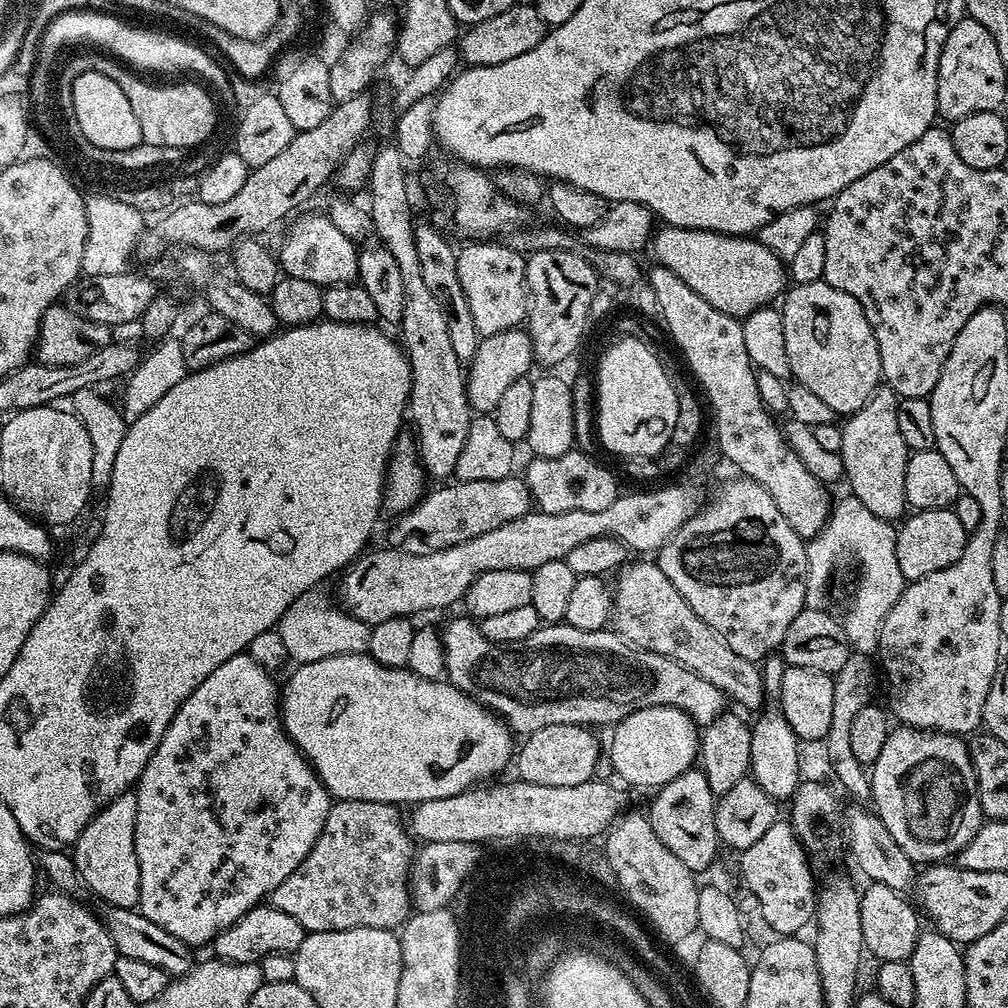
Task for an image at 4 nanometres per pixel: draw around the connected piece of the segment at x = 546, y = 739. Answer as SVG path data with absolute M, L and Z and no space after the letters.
M558 722L558 726L542 726L542 730L534 730L523 737L524 745L519 745L514 756L515 775L526 782L534 782L538 786L579 786L581 782L596 776L596 763L602 758L602 744L596 741L593 729L583 724L567 724Z

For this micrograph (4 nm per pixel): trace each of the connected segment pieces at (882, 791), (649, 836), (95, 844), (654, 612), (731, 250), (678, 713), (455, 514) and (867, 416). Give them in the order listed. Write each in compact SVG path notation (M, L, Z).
M893 727L886 738L886 746L882 746L882 754L878 754L878 758L870 766L870 777L871 803L876 815L882 818L886 830L890 830L890 838L894 838L894 842L902 846L902 850L906 850L908 857L917 865L928 866L933 862L944 862L955 857L968 845L970 838L974 838L985 819L976 789L976 771L970 762L967 743L951 732Z
M630 812L617 819L608 829L602 844L604 852L609 856L618 884L632 895L631 901L640 904L640 908L644 908L644 912L656 920L657 926L664 928L667 936L683 938L688 928L693 928L698 922L700 888L696 884L697 877L686 866L682 866L681 860L674 858L666 846L662 846L647 815L640 813L639 816L636 812Z
M135 791L123 792L111 800L92 819L76 839L70 855L84 880L84 887L93 892L105 905L113 908L136 908L140 903L140 875L138 854L134 846L134 830L138 818L138 802Z
M648 558L634 560L625 563L614 576L616 588L614 584L610 620L620 637L633 648L662 654L686 666L686 670L694 670L698 678L706 678L710 686L718 686L731 703L733 700L744 708L763 709L764 673L758 664L730 650L726 640L690 608L686 598L675 589L674 582L662 574L659 563L652 561L651 564Z
M665 225L661 229L652 240L656 262L672 270L682 282L724 314L742 320L757 309L773 303L772 300L777 299L787 287L785 263L759 239L672 225Z
M646 706L634 710L619 724L611 729L612 745L607 745L606 752L612 762L612 771L621 776L628 784L637 784L640 788L659 790L663 784L669 784L678 778L687 768L697 763L700 750L700 732L695 720L692 720L682 710L674 706Z
M519 475L498 478L498 482L456 480L447 486L436 486L433 492L431 489L409 512L403 513L393 526L387 543L401 552L430 554L458 546L458 542L470 542L470 538L478 538L488 530L514 522L514 518L522 518L533 508L528 484Z
M877 388L862 410L852 413L843 421L842 450L839 452L844 463L846 484L852 487L849 488L851 495L856 496L858 502L870 510L870 514L889 522L899 521L905 515L904 508L909 507L906 498L906 462L910 449L898 427L899 405L900 400L891 388Z

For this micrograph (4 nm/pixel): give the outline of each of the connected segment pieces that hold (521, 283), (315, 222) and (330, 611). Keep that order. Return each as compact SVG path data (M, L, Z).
M468 242L465 244L468 245L464 249L461 247L456 253L458 282L462 282L462 294L466 294L466 302L470 302L470 314L474 317L474 326L480 331L481 337L502 334L502 330L521 327L528 315L525 257L508 248L504 242Z
M327 215L299 216L287 225L288 233L280 244L280 252L278 251L278 263L283 275L302 278L305 282L314 282L321 286L353 283L360 275L357 241L342 234L342 230L338 230L338 226L334 226Z
M313 590L299 596L288 607L286 614L282 614L278 625L280 644L284 647L285 654L290 659L296 660L292 662L302 665L306 662L318 662L318 658L330 658L355 652L367 653L369 625L354 618L333 601L332 604L320 593L320 590Z

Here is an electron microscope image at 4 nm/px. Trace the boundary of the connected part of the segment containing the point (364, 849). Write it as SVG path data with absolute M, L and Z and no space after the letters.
M336 800L326 818L322 834L314 842L310 854L272 892L271 907L290 914L302 922L305 933L337 932L355 928L386 928L396 930L408 919L414 908L414 897L410 891L410 873L414 859L413 837L409 829L400 821L401 809L386 802L366 802L365 800Z

